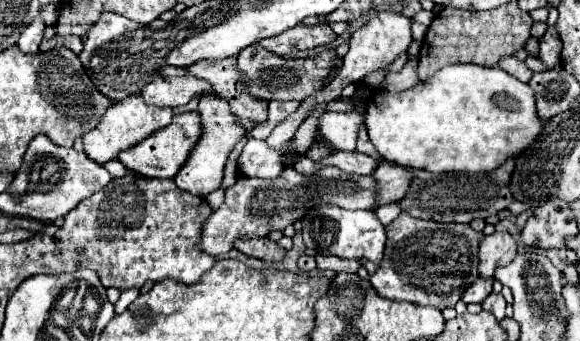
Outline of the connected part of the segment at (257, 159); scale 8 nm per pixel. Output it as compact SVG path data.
M248 137L248 143L242 149L242 155L238 157L236 171L244 177L262 177L262 179L274 179L284 171L286 153L282 147L268 147L266 141Z

